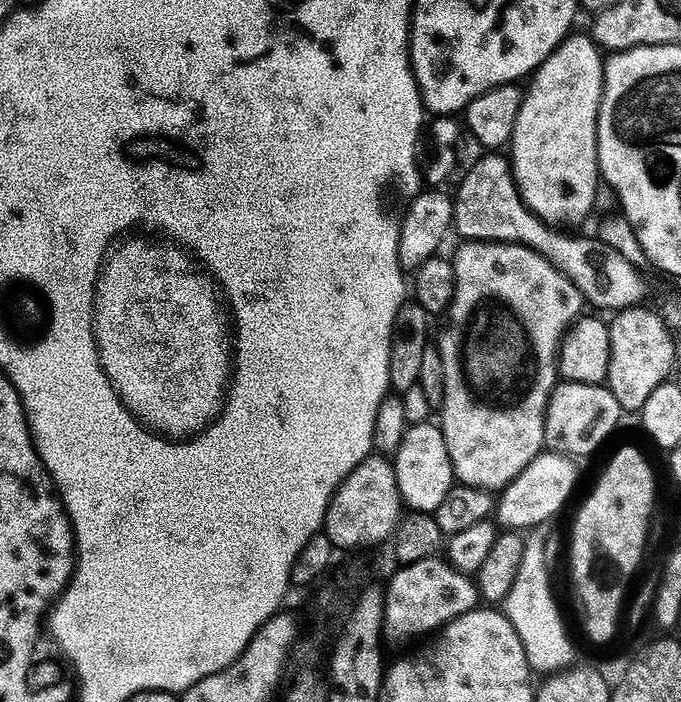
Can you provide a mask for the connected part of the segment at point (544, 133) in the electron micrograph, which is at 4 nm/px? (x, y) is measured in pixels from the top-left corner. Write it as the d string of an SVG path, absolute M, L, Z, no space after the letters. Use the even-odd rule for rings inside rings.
M576 35L562 41L531 77L510 145L512 174L524 207L549 226L582 223L596 204L596 187L602 184L598 122L605 57L591 35Z

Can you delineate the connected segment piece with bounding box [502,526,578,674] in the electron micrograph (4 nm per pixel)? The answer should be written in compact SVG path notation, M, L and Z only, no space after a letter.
M547 527L533 528L527 533L524 545L526 554L522 558L522 570L518 574L518 582L514 582L514 590L510 590L502 608L508 620L514 626L522 646L526 650L526 658L533 673L555 674L573 667L577 663L576 652L572 649L572 640L568 637L568 628L564 625L564 616L556 605L556 596L552 593L552 580L548 577L548 531Z

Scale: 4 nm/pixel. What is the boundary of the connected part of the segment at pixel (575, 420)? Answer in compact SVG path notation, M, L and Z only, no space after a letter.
M561 383L557 391L553 392L552 400L548 404L546 414L546 430L544 439L547 451L567 454L569 457L588 456L599 444L604 444L608 440L608 435L620 424L622 409L618 398L604 384L570 384Z

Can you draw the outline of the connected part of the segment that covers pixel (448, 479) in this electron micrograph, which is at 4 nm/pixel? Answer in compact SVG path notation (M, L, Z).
M436 422L413 424L407 430L409 432L404 437L399 437L400 445L396 448L396 456L394 455L398 490L411 511L434 514L438 506L442 506L446 494L450 494L450 490L458 483L444 430Z

